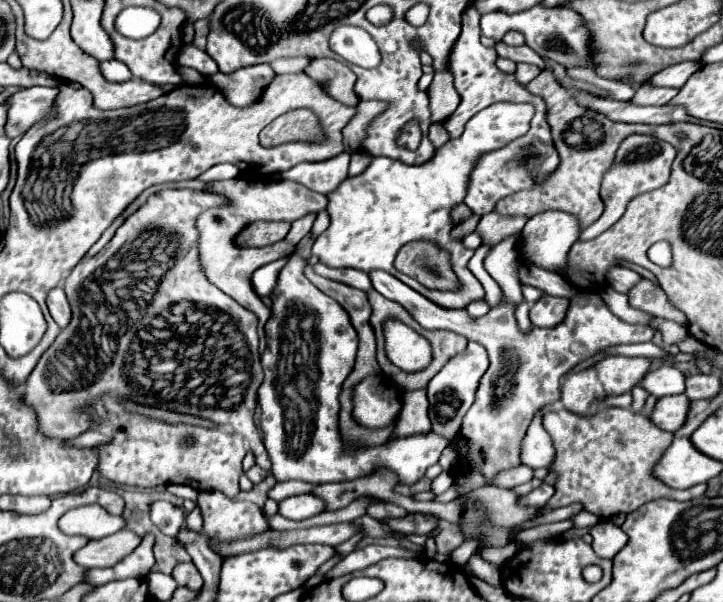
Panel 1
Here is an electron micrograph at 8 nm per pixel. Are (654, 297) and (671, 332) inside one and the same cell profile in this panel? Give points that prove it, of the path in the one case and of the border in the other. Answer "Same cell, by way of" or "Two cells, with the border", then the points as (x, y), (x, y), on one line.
Two cells, with the border (653, 316), (669, 319), (675, 322), (679, 322), (680, 325), (687, 326)

